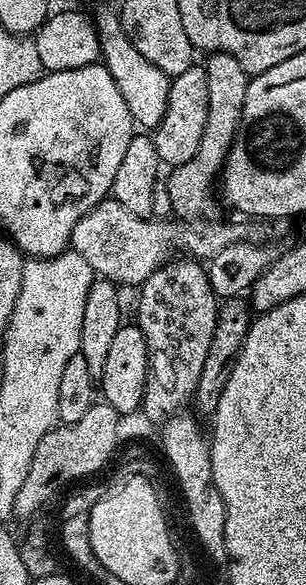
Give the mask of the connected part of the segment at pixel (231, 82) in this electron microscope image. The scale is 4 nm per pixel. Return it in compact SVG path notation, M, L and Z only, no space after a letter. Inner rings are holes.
M215 51L206 59L209 60L203 64L203 70L207 77L207 125L203 125L203 141L199 141L199 149L191 161L168 172L169 180L164 184L171 197L172 214L181 221L213 221L218 218L219 195L215 190L215 180L225 170L225 158L242 130L243 101L247 101L251 78L243 65L227 53Z

